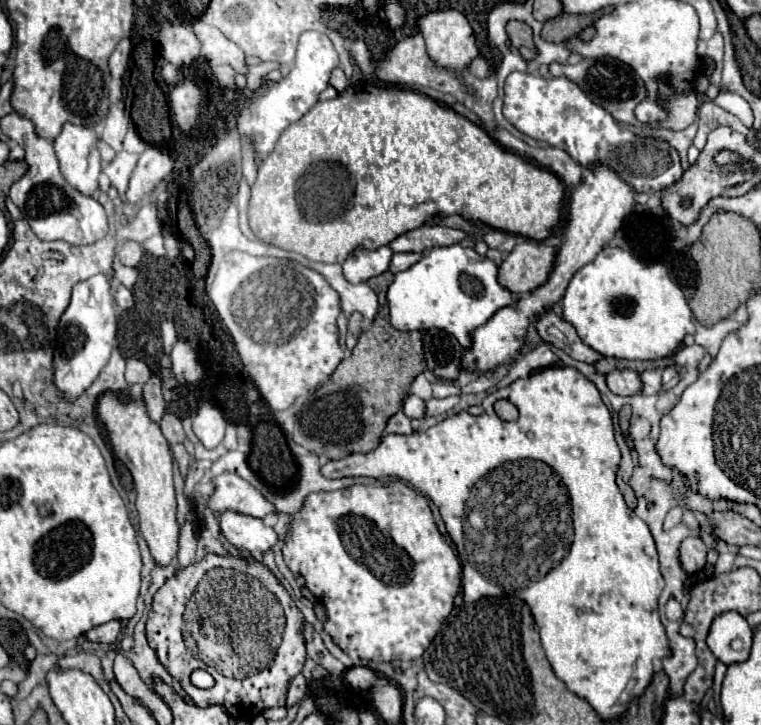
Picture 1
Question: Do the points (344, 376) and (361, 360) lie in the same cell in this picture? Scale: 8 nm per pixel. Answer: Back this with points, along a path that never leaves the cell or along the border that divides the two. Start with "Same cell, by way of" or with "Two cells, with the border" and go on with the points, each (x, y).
Same cell, by way of (351, 367)

